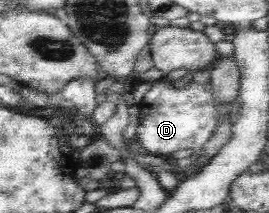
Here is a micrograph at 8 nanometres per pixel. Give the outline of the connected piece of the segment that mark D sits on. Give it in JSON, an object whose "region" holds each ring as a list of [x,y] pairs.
{"region":[[[165,76],[151,81],[151,88],[139,105],[141,113],[138,118],[134,141],[150,155],[173,154],[177,150],[203,149],[211,140],[219,125],[229,123],[233,126],[240,117],[242,100],[240,86],[235,98],[219,100],[211,81],[200,84],[191,81],[177,88],[173,80]]]}

